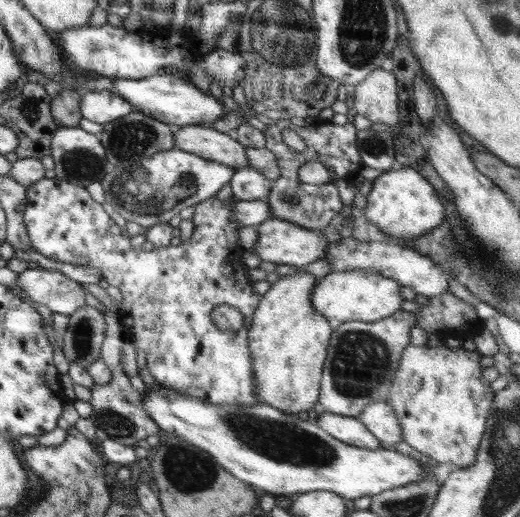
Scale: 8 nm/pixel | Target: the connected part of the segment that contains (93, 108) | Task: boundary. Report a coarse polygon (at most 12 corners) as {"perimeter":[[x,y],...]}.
{"perimeter":[[87,91],[82,118],[105,124],[134,110],[109,91]]}

